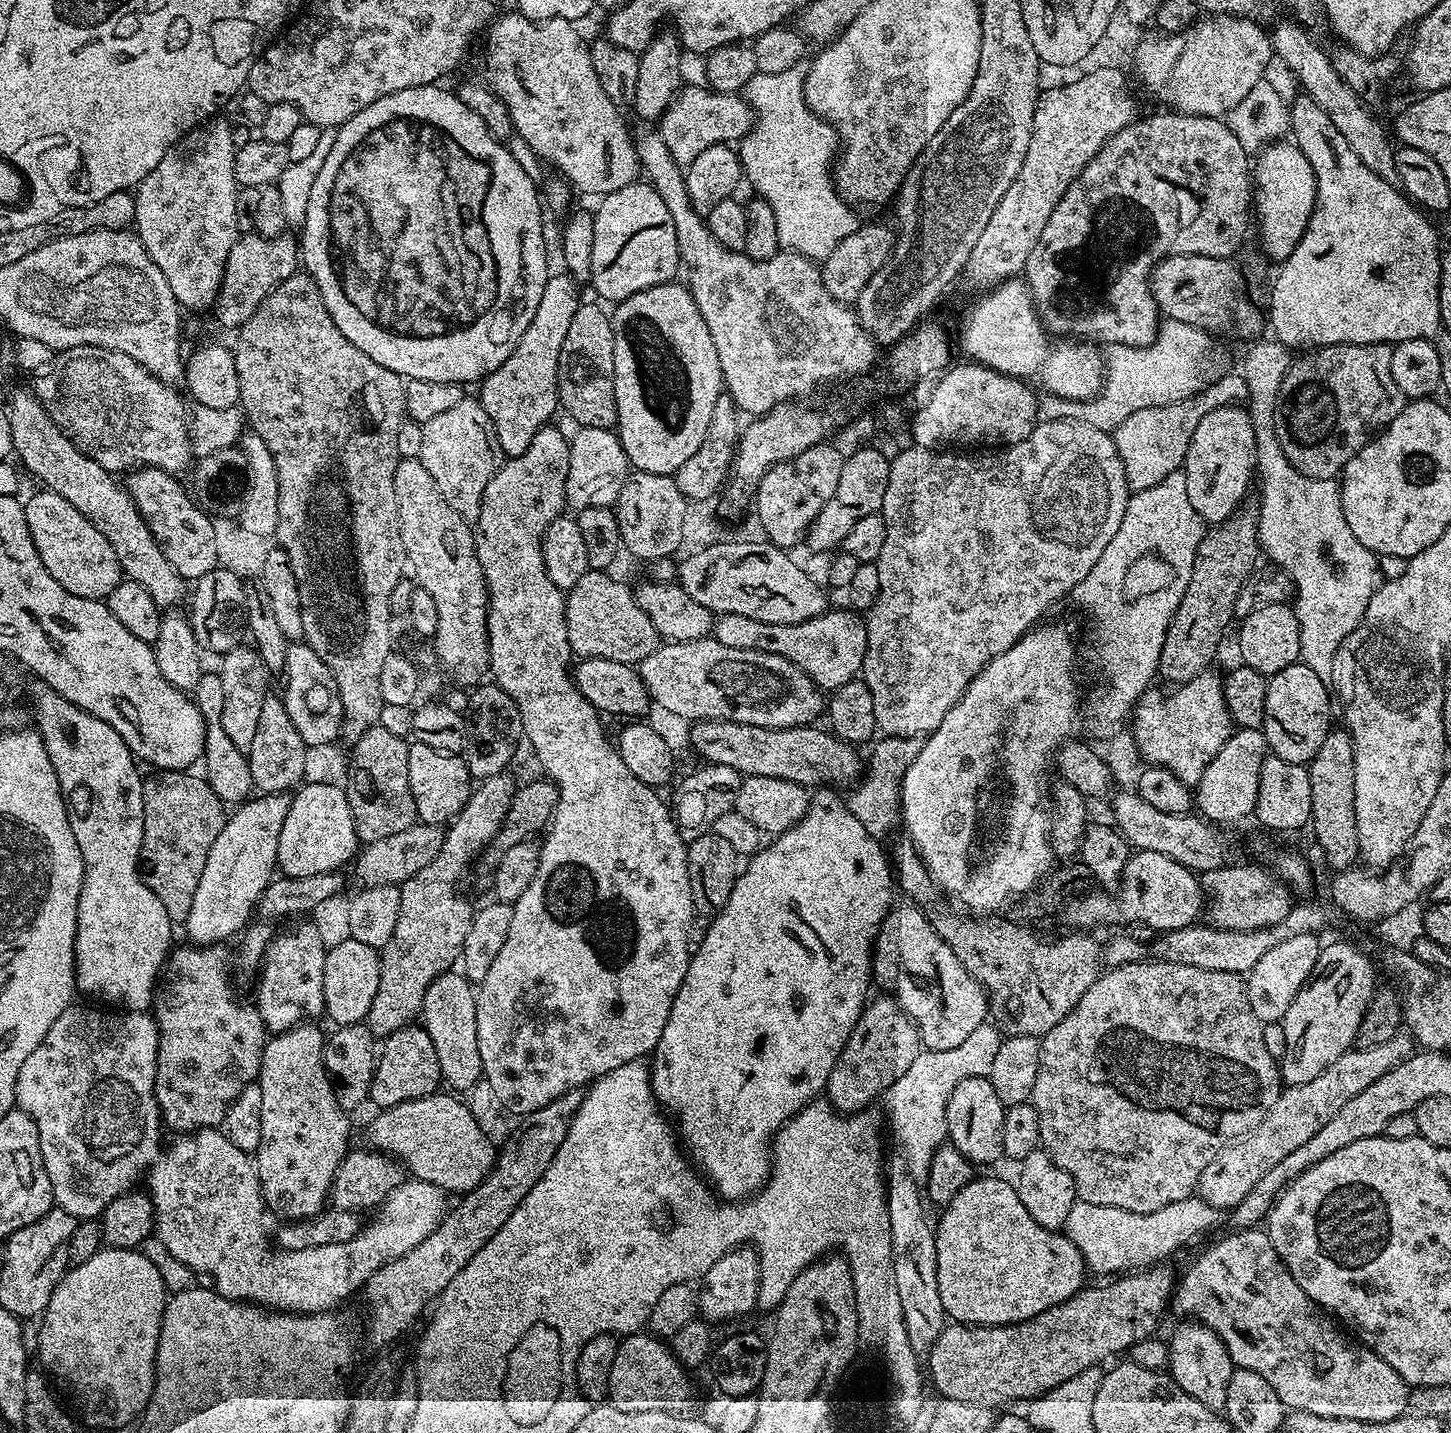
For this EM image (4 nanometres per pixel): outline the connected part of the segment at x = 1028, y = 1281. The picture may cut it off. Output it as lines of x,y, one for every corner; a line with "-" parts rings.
977,1175
969,1184
962,1186
962,1190
958,1190
958,1194
954,1194
954,1198
949,1204
943,1205
941,1212
944,1213
941,1214
940,1221
937,1222
936,1220
934,1224
936,1257
938,1258
938,1295
942,1297
945,1317
951,1318
955,1323
1021,1324
1023,1320
1029,1320
1038,1314
1042,1314
1042,1310
1050,1310
1055,1304
1066,1302
1081,1288
1085,1287
1086,1269
1078,1246
1074,1246
1074,1242
1070,1242
1070,1238
1059,1231
1038,1226
1038,1222
1034,1222
1034,1218
1030,1218
1026,1206
1022,1206
1022,1198
1018,1198
1015,1183
1008,1181
1007,1184
1006,1181
999,1180
996,1176

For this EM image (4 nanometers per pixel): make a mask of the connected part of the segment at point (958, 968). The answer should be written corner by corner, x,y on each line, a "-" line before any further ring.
907,906
908,908
893,907
885,916
883,922
880,924
880,929
876,935
876,940
872,943
872,980
883,990
885,993
891,994
896,1003
900,1005
900,1009
912,1019
912,1023
916,1025
918,1034
920,1035
921,1045
927,1051
933,1052
934,1050
954,1050
954,1046
962,1046
962,1042
966,1042
966,1038
970,1038
970,1034
974,1034
974,1030
978,1030
978,1026
982,1026
990,1016
988,1010
988,993
985,992
984,987
978,983
975,978
962,966
962,962
958,962
958,958
954,954
954,950
950,950
950,946
941,938
934,929
930,926
927,916
923,911
916,906

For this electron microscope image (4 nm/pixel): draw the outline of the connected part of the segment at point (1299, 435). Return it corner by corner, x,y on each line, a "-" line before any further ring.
1385,343
1327,344
1324,348
1314,348
1305,351
1293,359
1292,364
1288,368
1286,378
1282,378
1280,402
1276,405
1274,422
1276,423
1278,442
1282,445
1282,454
1286,454
1286,458
1290,458
1290,466
1294,466
1294,470
1298,470
1310,478
1318,478
1319,480
1330,480
1339,477
1343,473
1346,462
1350,462
1350,458
1354,458
1354,454
1358,454
1358,450
1362,450
1362,446
1366,446
1377,432
1383,432
1386,425
1394,422
1394,418
1398,418
1398,414
1404,409
1406,397
1402,394
1402,390
1398,390
1398,385
1394,383
1394,377
1390,375
1391,353
1391,347

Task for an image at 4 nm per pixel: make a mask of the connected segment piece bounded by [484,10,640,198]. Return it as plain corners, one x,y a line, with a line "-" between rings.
512,10
509,16
497,15
492,23
486,29
486,37
488,36
488,45
484,48
484,68
488,71
486,83
489,88
495,92
497,98
505,104
508,112
512,116
512,121
516,127
515,135
521,140
524,139
524,144
536,156
541,156
544,160
549,160
550,163
556,164
556,168
561,177
567,180
572,185
577,193
585,192
588,196
596,196
595,198
603,198
609,196
618,186
616,180
616,172
640,172
640,159
636,153
636,141
634,132
628,129
628,124
624,121
621,105
610,102
610,97
606,95
606,90
602,90
602,82
598,82
598,74
594,74
594,62
590,62
590,44
584,36
579,32
577,25
571,20
563,20
562,18
550,18
549,20
531,20
520,15
519,11

